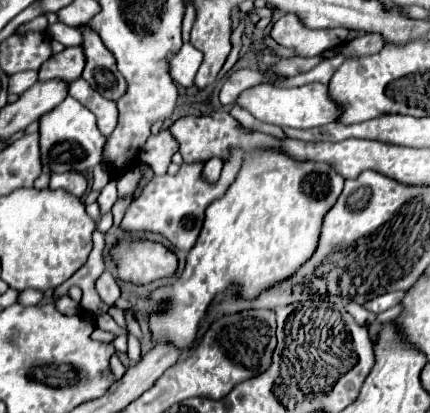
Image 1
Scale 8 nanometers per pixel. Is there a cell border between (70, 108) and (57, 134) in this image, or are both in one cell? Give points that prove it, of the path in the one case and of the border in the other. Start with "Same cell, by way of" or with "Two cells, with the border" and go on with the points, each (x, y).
Same cell, by way of (62, 121)

